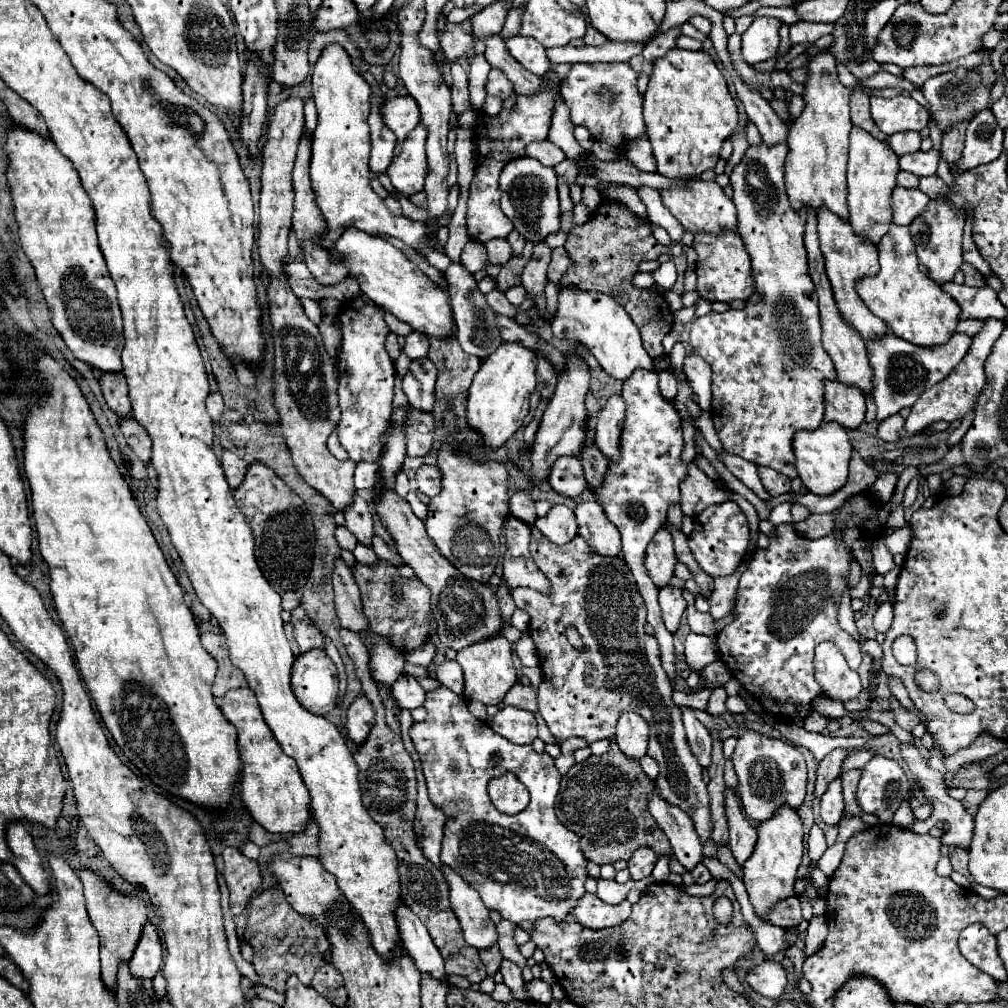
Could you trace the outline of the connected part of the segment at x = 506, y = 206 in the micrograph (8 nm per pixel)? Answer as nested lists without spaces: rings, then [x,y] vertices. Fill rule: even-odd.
[[[521,157],[507,163],[499,177],[499,187],[503,191],[501,211],[511,219],[515,229],[531,243],[543,243],[547,235],[561,229],[561,209],[557,197],[557,175],[553,167],[545,167],[531,157]]]

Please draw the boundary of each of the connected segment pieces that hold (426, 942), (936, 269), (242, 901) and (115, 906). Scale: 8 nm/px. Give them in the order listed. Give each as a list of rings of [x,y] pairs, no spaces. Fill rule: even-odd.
[[[405,905],[399,907],[397,923],[401,929],[403,945],[405,945],[407,953],[413,957],[417,969],[421,973],[435,977],[437,981],[449,983],[449,977],[447,977],[445,967],[443,967],[443,957],[439,955],[431,935],[427,933],[425,925],[415,917],[415,913],[411,913]]]
[[[931,201],[927,211],[911,223],[911,233],[917,243],[917,257],[919,263],[927,265],[929,279],[933,279],[937,285],[953,281],[955,273],[959,271],[963,257],[961,257],[961,237],[963,237],[963,225],[965,215],[957,211],[953,205],[945,201]]]
[[[227,847],[223,851],[223,877],[231,893],[231,909],[241,913],[251,899],[251,895],[259,889],[261,885],[261,873],[259,865],[251,859],[247,859],[241,851]]]
[[[89,869],[81,871],[81,883],[85,889],[87,913],[101,935],[101,979],[113,991],[119,963],[129,963],[129,957],[135,951],[135,943],[143,933],[143,927],[147,923],[147,909],[141,899],[117,893],[113,887],[109,887],[109,883],[105,883],[105,879],[101,879]]]

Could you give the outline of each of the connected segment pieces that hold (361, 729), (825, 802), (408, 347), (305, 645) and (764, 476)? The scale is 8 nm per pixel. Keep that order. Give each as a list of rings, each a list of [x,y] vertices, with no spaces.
[[[359,695],[351,707],[347,709],[347,721],[345,721],[345,729],[347,729],[347,737],[349,741],[353,741],[355,745],[363,745],[365,739],[369,737],[369,731],[375,723],[373,719],[373,707],[369,703],[369,699],[365,695]]]
[[[835,779],[825,795],[821,797],[821,819],[827,825],[837,825],[841,821],[845,803],[843,803],[843,793],[841,793],[841,779]]]
[[[411,331],[411,335],[405,337],[405,351],[407,351],[409,359],[425,357],[427,351],[429,351],[429,339],[427,339],[427,335],[423,335],[419,331]]]
[[[295,607],[291,611],[291,625],[295,629],[295,639],[303,653],[307,653],[311,649],[325,649],[323,635],[319,631],[315,631],[315,627],[309,623],[309,619],[301,607]]]
[[[759,467],[759,479],[761,479],[763,487],[767,489],[767,493],[773,497],[791,491],[791,479],[787,479],[785,475],[779,475],[777,471],[773,471],[769,467]]]

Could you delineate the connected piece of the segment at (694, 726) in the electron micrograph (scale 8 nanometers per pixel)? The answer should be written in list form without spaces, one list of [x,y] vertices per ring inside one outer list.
[[[683,707],[683,723],[685,723],[685,731],[687,731],[687,739],[693,755],[707,769],[711,765],[711,747],[713,747],[711,733],[703,727],[703,723],[697,721],[697,717],[691,713],[689,707]]]

